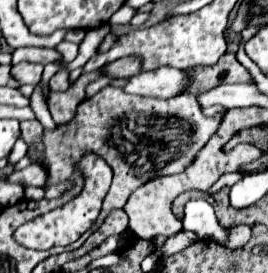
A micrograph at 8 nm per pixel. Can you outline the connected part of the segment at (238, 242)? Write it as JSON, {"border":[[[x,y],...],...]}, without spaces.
{"border":[[[234,226],[234,228],[230,228],[228,230],[228,240],[226,240],[226,248],[232,248],[232,250],[236,250],[236,248],[242,248],[248,240],[250,240],[250,228],[248,226]]]}

